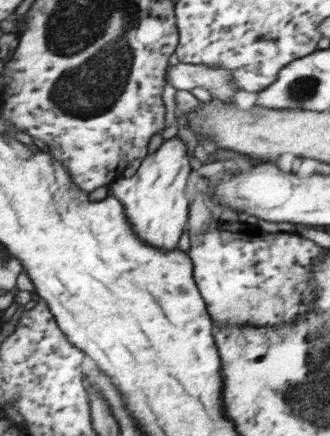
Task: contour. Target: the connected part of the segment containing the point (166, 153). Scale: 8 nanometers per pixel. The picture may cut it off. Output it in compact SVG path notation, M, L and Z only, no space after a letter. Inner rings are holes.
M176 135L165 140L146 162L142 162L137 173L130 178L122 176L112 184L111 196L118 196L126 206L130 221L138 230L138 236L156 248L164 248L168 252L180 246L180 240L188 228L191 219L191 208L186 188L192 174L192 160L188 154L186 142Z

